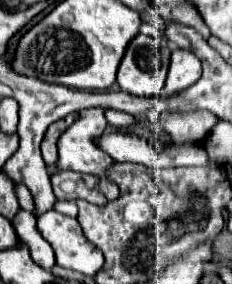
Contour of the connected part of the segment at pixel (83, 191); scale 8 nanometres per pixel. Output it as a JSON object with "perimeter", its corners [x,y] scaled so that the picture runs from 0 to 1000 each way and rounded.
{"perimeter":[[[246,602],[220,616],[220,651],[254,708],[263,701],[289,701],[289,708],[366,701],[409,722],[461,715],[453,687],[418,673],[418,630],[401,630],[401,616],[349,616],[323,602]]]}

